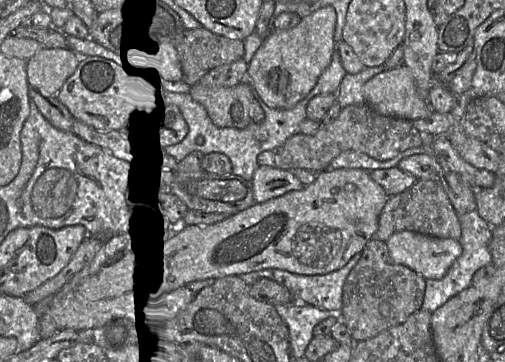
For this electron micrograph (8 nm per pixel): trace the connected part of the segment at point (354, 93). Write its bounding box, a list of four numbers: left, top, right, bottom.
[334,64,388,108]

